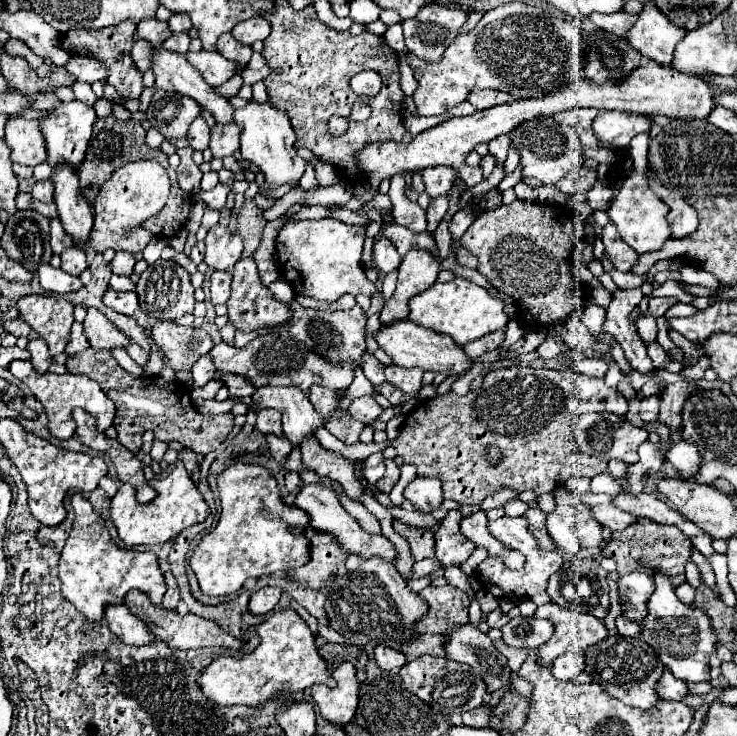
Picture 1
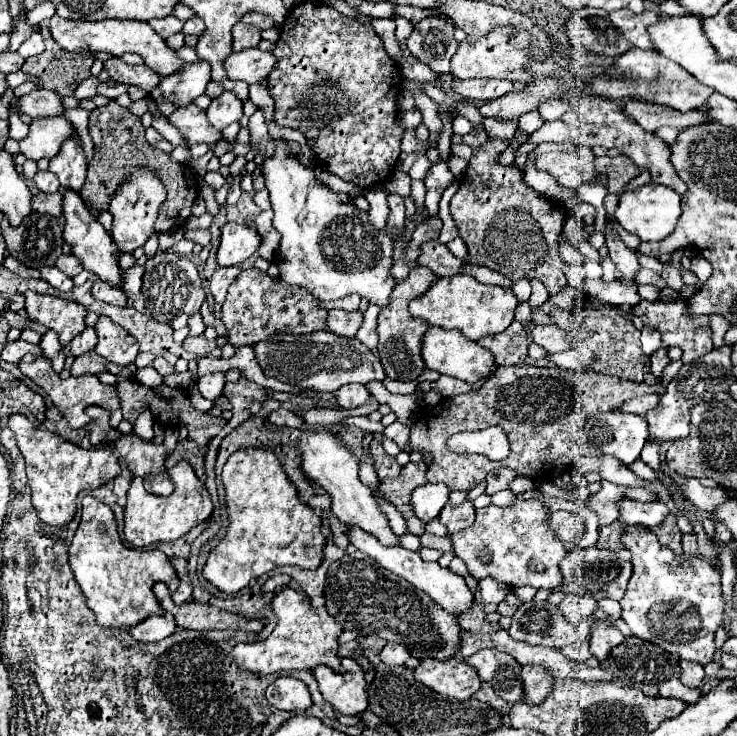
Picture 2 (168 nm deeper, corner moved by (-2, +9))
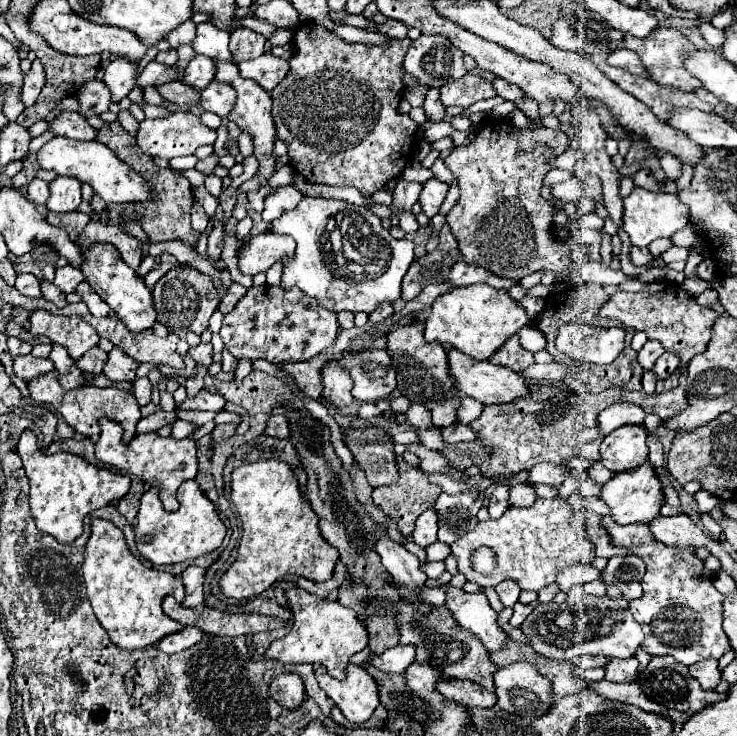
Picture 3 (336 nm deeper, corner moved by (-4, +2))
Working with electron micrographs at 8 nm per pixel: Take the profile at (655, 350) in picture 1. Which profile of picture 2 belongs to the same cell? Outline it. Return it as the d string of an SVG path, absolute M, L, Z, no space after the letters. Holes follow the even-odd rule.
M659 348L659 350L651 356L651 362L653 362L653 366L651 366L651 374L655 374L655 378L659 380L659 378L661 378L661 370L663 370L671 360L667 358L665 348Z

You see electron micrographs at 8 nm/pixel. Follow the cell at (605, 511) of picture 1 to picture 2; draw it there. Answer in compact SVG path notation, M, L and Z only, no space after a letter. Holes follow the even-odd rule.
M619 500L619 520L623 524L641 524L641 526L657 526L669 514L669 508L661 500L653 502L637 502L637 500Z

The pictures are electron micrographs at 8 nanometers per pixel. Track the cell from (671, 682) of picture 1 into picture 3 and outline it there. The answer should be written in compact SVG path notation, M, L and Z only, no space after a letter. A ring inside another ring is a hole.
M709 659L709 661L701 661L689 667L691 675L701 683L703 689L715 689L721 681L721 669L719 669L719 661Z

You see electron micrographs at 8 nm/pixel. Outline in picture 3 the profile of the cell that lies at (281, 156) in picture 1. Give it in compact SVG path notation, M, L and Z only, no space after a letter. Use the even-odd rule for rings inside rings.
M303 197L303 201L295 209L285 211L279 219L273 221L273 231L279 235L289 235L297 243L295 255L283 261L285 269L283 269L281 287L285 289L299 287L309 297L317 299L319 305L335 313L339 311L371 313L383 301L391 303L397 301L401 297L401 279L405 277L407 269L415 259L413 241L391 237L391 233L381 225L381 219L377 215L373 215L367 207L357 207L347 201Z

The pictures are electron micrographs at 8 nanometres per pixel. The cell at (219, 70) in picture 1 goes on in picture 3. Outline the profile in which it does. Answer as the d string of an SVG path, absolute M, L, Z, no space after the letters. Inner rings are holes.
M263 53L253 61L239 63L239 71L247 79L257 81L265 91L273 91L275 85L281 83L281 79L287 75L289 63L281 57L275 57L273 53Z

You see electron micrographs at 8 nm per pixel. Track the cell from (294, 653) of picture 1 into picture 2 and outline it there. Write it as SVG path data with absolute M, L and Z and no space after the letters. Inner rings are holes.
M293 588L281 590L271 608L277 616L277 626L267 640L253 642L253 644L237 644L231 650L231 658L235 660L237 668L243 672L251 672L257 676L267 676L275 672L291 672L291 670L315 670L319 664L333 668L335 672L341 670L337 658L337 636L341 634L341 626L329 616L325 608L313 608L309 598L295 592Z

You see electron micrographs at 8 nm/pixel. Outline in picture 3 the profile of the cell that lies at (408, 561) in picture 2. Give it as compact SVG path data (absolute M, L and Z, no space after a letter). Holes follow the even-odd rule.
M445 585L445 591L447 609L451 609L459 625L477 635L489 651L501 651L509 635L497 623L499 613L489 605L485 593L465 593L451 585Z

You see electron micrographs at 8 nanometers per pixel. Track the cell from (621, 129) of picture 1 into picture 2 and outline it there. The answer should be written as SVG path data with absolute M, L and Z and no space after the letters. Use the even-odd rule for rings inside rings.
M627 102L623 112L627 118L631 118L635 124L639 124L645 132L655 132L659 126L673 126L677 130L687 128L687 126L697 126L703 124L711 118L707 118L699 110L689 110L689 112L679 112L667 106L659 104L647 104L647 102Z

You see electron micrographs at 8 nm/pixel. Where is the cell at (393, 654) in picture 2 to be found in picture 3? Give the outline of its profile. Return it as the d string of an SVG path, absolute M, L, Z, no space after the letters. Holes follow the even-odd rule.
M395 645L381 655L373 655L367 647L351 657L350 663L357 665L373 665L385 673L405 673L405 669L413 663L415 647L409 645Z

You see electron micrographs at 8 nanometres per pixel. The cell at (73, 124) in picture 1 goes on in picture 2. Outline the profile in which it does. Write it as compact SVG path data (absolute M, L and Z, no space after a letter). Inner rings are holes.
M73 128L73 134L63 142L61 152L51 158L49 170L57 174L61 182L61 190L75 190L79 192L83 182L85 182L85 172L87 172L87 156L83 150L81 136Z

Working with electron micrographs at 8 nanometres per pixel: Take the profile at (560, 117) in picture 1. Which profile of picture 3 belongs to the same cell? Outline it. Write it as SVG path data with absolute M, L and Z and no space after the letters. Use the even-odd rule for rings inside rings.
M495 77L495 79L493 79L493 87L495 87L495 91L497 91L503 99L507 99L507 101L515 101L515 99L519 99L521 93L523 93L521 87L517 87L517 85L501 79L501 77Z

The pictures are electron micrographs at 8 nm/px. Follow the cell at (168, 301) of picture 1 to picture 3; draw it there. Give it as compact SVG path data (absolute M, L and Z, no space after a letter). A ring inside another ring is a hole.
M179 265L157 281L157 285L153 287L153 301L155 301L157 321L165 325L171 333L185 337L189 331L201 335L209 327L209 319L213 311L219 307L221 297L209 275L203 275L189 265Z

